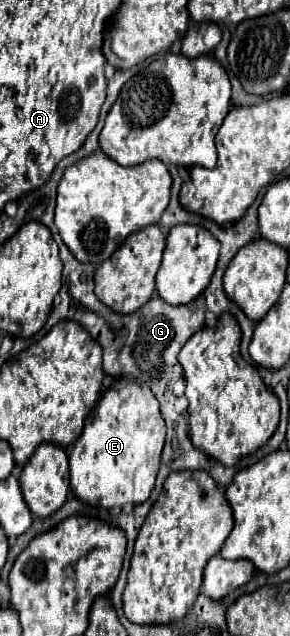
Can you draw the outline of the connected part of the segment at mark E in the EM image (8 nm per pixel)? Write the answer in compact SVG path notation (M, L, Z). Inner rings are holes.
M127 381L119 389L107 389L103 399L97 403L91 417L85 421L85 429L81 437L75 441L75 447L69 455L69 471L71 471L71 489L73 493L89 503L105 509L123 507L127 503L139 505L149 499L151 489L155 485L155 477L159 471L161 449L165 443L165 421L159 413L159 401L151 393L151 389L141 381Z

